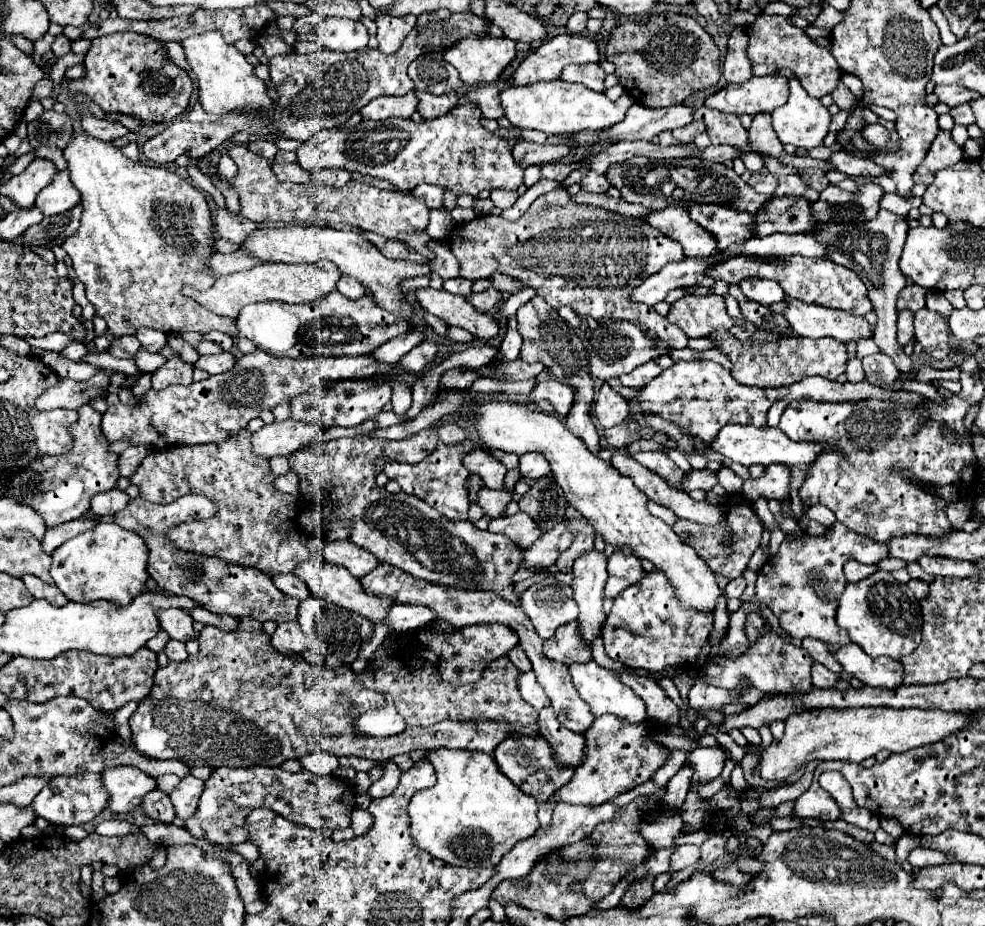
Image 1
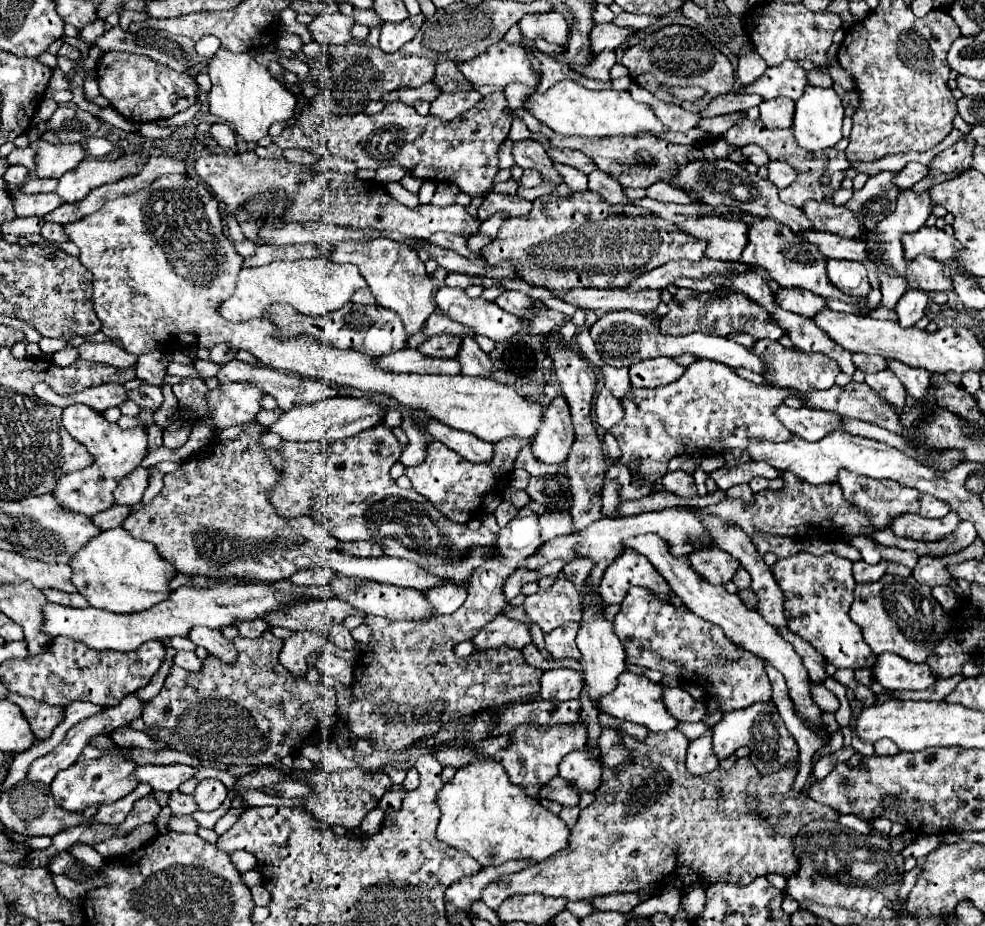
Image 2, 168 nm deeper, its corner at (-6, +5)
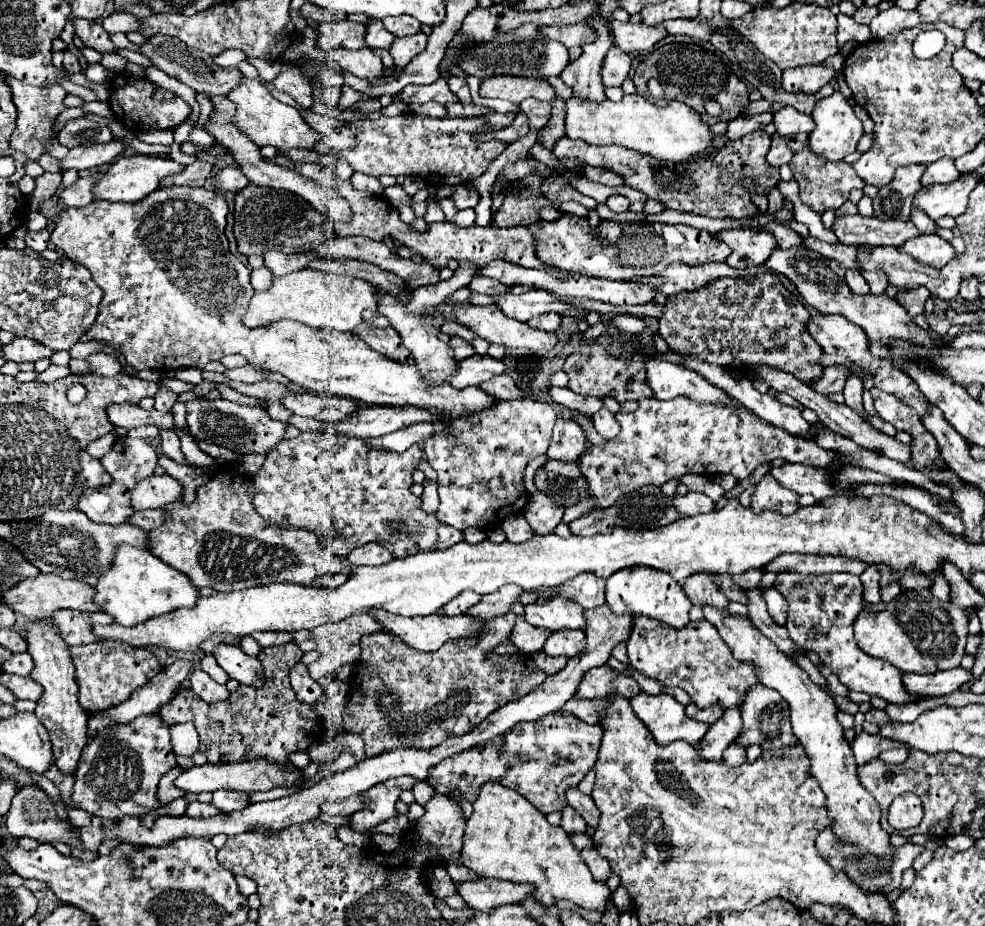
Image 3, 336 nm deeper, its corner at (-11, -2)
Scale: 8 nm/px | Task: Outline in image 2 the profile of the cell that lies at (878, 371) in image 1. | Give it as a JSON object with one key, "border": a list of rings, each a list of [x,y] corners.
{"border":[[[886,368],[882,372],[876,372],[876,374],[868,374],[866,376],[866,384],[878,392],[888,404],[890,408],[900,416],[904,412],[904,406],[906,406],[906,390],[902,386],[902,382]]]}

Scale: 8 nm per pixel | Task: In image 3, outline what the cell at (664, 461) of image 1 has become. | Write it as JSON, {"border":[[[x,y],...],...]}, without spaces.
{"border":[[[689,491],[687,495],[675,495],[671,497],[675,509],[685,517],[685,515],[697,515],[697,513],[707,513],[715,509],[715,501],[711,501],[703,493],[693,493]]]}

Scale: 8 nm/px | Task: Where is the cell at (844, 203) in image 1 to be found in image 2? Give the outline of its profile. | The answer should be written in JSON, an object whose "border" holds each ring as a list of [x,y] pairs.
{"border":[[[880,172],[878,176],[870,176],[866,186],[854,192],[846,208],[852,210],[866,226],[874,228],[894,210],[896,198],[900,194],[900,188],[892,184],[894,176],[896,172]]]}

